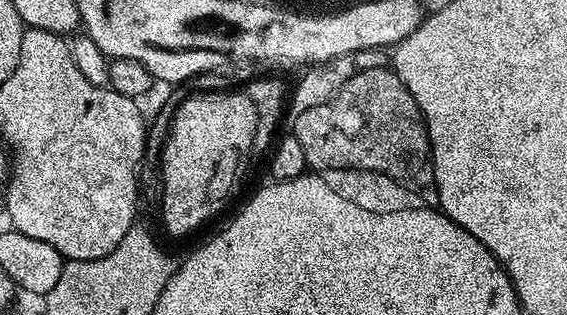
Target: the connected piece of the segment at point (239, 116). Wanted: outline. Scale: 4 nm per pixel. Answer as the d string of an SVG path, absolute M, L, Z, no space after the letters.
M194 91L194 96L186 95L172 113L169 137L165 149L161 152L159 181L161 180L161 220L173 236L185 236L188 232L195 231L204 220L211 219L220 210L221 203L232 194L233 187L240 182L241 171L253 152L253 139L256 134L255 106L244 91L229 91Z

